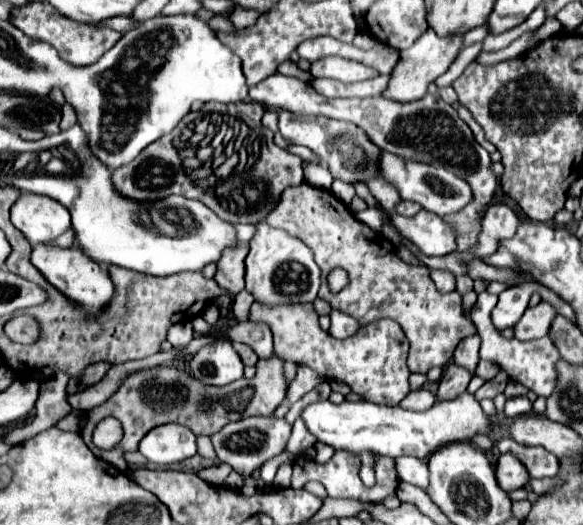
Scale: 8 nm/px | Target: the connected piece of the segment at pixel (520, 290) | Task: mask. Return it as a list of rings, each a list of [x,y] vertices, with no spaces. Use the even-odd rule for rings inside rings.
[[[523,283],[523,285],[515,285],[515,287],[509,287],[507,291],[499,293],[499,301],[497,301],[495,309],[491,311],[495,329],[503,331],[507,327],[513,327],[525,313],[529,297],[535,289],[537,289],[535,283]]]

